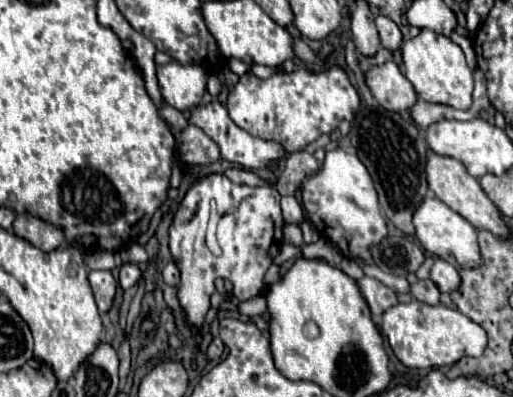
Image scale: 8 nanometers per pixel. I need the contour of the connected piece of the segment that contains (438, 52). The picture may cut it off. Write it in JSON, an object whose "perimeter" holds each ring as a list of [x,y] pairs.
{"perimeter":[[[422,30],[416,38],[402,44],[404,74],[412,82],[418,98],[432,104],[446,104],[456,110],[468,110],[472,106],[472,70],[464,60],[464,52],[458,44],[442,34]]]}

